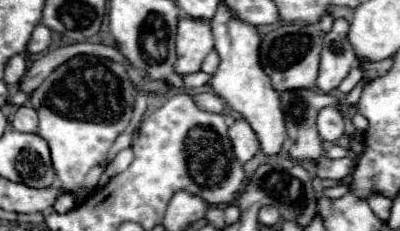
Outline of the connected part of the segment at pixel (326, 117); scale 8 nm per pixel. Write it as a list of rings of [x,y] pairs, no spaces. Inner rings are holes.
[[[337,107],[321,109],[317,117],[317,127],[319,127],[319,135],[323,141],[329,141],[329,143],[337,141],[345,133],[341,111]]]

